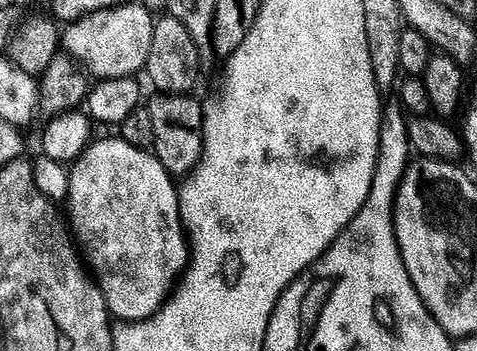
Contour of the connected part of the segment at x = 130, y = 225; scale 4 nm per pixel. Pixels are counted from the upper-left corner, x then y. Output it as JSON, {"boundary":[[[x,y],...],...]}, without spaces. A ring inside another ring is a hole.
{"boundary":[[[106,138],[100,141],[99,139],[93,141],[86,151],[76,159],[69,171],[69,180],[69,194],[66,201],[69,216],[67,216],[68,224],[87,267],[95,276],[99,291],[104,295],[104,302],[108,307],[109,313],[113,315],[115,319],[126,318],[122,320],[130,324],[154,317],[154,315],[162,309],[162,303],[165,302],[168,297],[167,291],[159,290],[160,286],[170,286],[169,288],[175,287],[179,278],[185,273],[190,261],[188,239],[185,233],[185,226],[182,224],[182,213],[179,210],[180,192],[175,179],[169,175],[153,153],[149,151],[144,152],[120,138]],[[134,292],[147,292],[146,298],[130,298],[133,296]]]}

